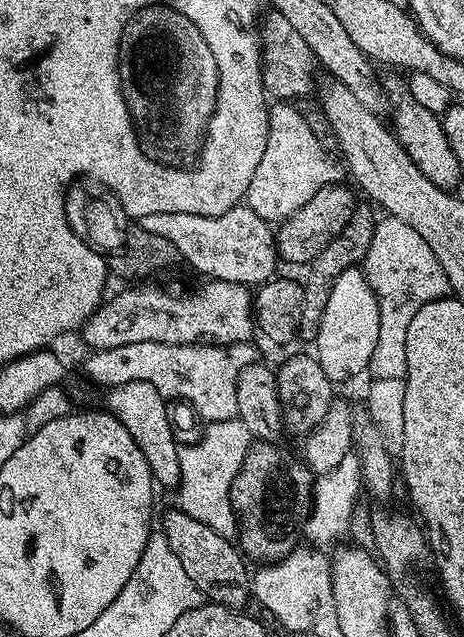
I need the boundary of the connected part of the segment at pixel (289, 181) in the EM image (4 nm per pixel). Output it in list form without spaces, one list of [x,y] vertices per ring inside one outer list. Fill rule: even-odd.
[[[288,101],[273,102],[268,109],[266,153],[262,153],[258,169],[254,169],[254,177],[248,186],[246,205],[263,219],[287,219],[296,210],[302,209],[302,205],[306,205],[320,189],[335,184],[341,178],[341,168],[338,163],[336,168],[332,158],[310,131],[299,106]]]

